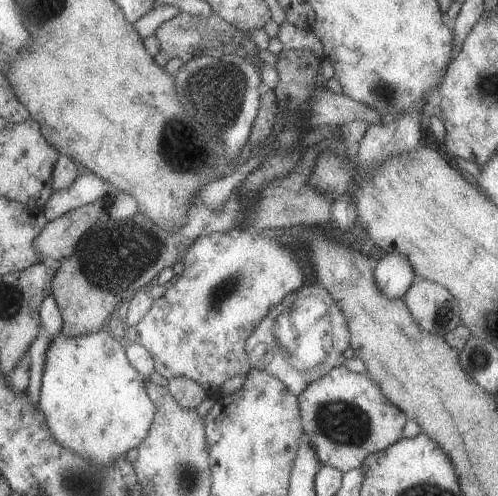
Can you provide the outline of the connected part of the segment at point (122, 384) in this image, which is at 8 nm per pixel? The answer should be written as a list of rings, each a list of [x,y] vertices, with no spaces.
[[[106,329],[87,333],[78,337],[59,334],[51,338],[51,344],[45,350],[43,372],[40,380],[39,410],[45,416],[45,424],[61,446],[81,454],[93,464],[107,464],[117,456],[132,453],[145,438],[149,430],[155,406],[149,400],[145,390],[145,379],[135,370],[126,357],[125,342],[120,341]]]

